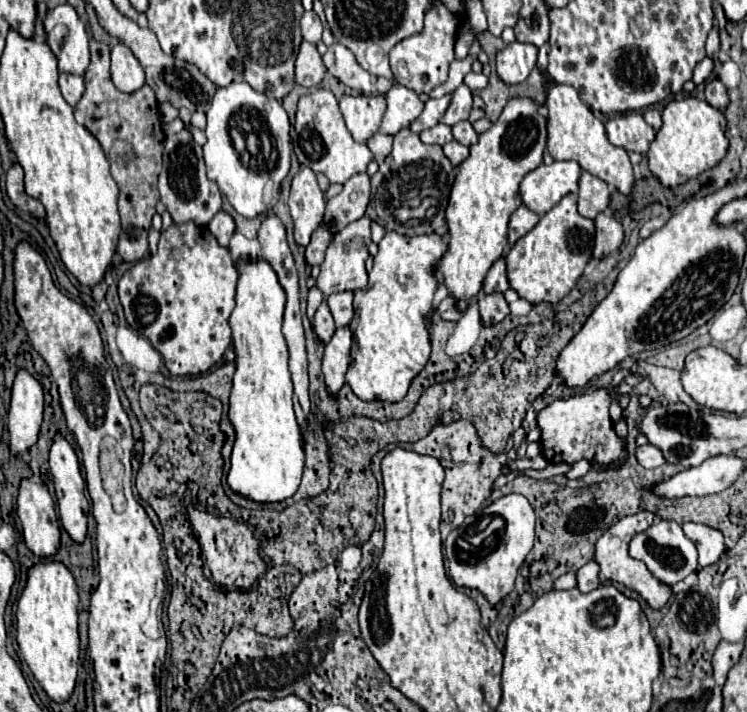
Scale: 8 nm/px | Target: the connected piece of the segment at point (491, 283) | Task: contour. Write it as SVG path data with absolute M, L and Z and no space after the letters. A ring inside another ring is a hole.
M498 259L484 279L484 293L504 293L508 287L510 285L508 285L508 279L506 279L504 259Z

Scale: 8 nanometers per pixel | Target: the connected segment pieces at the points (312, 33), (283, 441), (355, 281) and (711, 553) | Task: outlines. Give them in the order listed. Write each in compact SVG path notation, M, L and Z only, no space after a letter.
M314 11L304 13L304 17L300 19L300 27L302 27L302 37L306 41L316 45L322 39L322 23Z
M236 259L238 283L236 283L236 307L228 319L232 329L232 345L236 353L236 373L230 393L228 419L236 431L236 441L230 457L228 485L234 493L258 501L258 503L280 503L290 499L300 485L304 467L302 433L292 409L292 379L288 371L288 349L282 337L282 313L286 293L278 283L278 277L268 261L264 259Z
M362 217L342 229L334 241L326 249L326 259L320 265L320 275L316 279L316 287L328 297L338 291L356 291L368 283L366 275L366 259L368 259L368 245L370 245L370 217Z
M694 521L684 523L682 531L696 545L696 549L698 549L698 563L702 567L716 563L720 559L720 555L726 551L724 535L718 529L706 525L706 523L694 523Z

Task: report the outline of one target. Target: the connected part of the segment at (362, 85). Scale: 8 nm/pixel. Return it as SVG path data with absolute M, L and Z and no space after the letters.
M342 43L330 45L328 51L322 55L322 61L330 75L334 75L338 81L348 85L350 89L362 91L364 95L380 95L392 87L392 81L366 73L358 65L354 53L350 53L350 49L346 49L346 45Z

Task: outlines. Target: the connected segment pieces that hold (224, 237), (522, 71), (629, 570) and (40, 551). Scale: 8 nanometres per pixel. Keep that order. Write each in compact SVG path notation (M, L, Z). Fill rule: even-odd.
M220 211L220 213L216 213L214 219L208 223L208 229L210 229L210 233L218 239L218 243L220 243L222 247L228 247L228 241L230 241L230 237L232 237L232 233L234 233L234 221L232 221L232 217L230 217L228 213Z
M518 43L506 45L504 49L496 51L496 73L506 85L522 83L530 71L536 67L538 49L534 45Z
M640 511L640 513L636 513L636 515L630 515L630 517L620 519L616 525L612 525L612 527L598 539L594 561L598 561L598 565L600 565L600 575L598 575L600 581L616 581L616 583L622 583L622 585L626 585L628 589L636 591L652 609L662 609L662 607L666 605L666 601L670 599L670 595L672 595L670 587L668 587L668 597L666 597L666 585L660 583L658 579L654 579L642 561L636 561L636 559L632 559L632 557L628 555L628 543L630 543L630 539L632 539L636 533L648 529L648 527L652 525L652 521L654 521L654 515L652 515L650 511Z
M24 479L18 495L18 517L24 529L26 547L36 557L50 557L60 549L60 527L54 503L42 483Z

